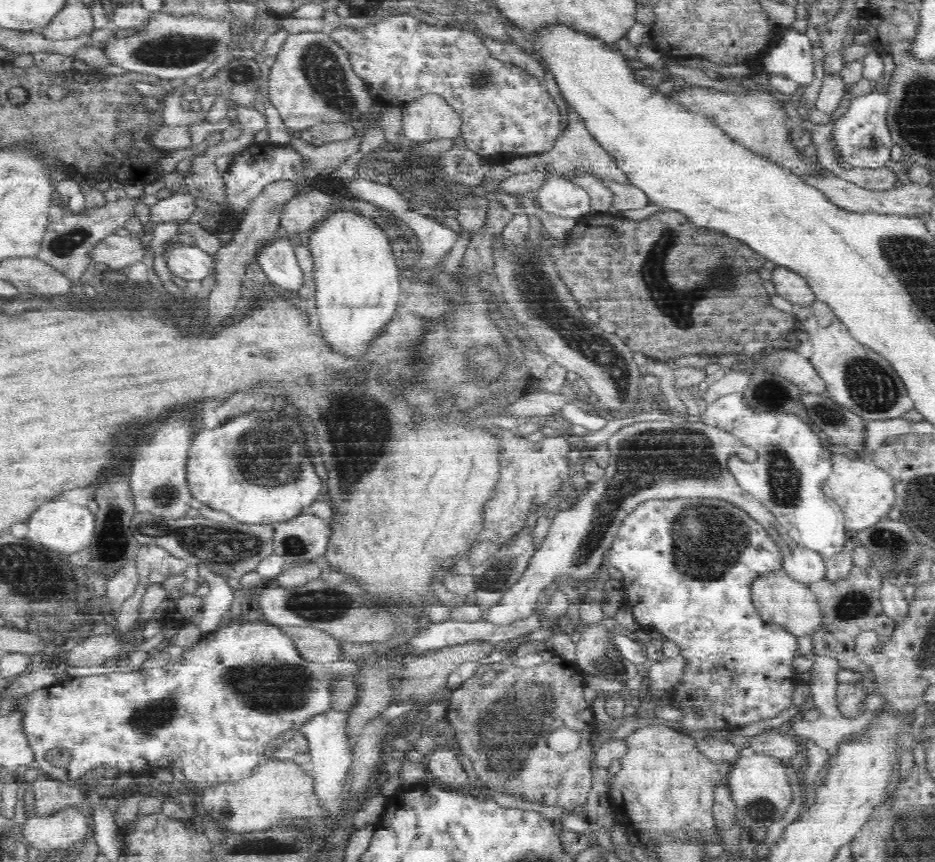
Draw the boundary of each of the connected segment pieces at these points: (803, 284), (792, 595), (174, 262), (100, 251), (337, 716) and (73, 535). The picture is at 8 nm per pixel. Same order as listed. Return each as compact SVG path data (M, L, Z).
M777 266L773 271L771 281L776 287L777 294L786 301L790 301L793 306L806 308L817 301L808 282L788 268Z
M784 570L760 577L752 587L753 605L758 616L768 625L784 629L796 638L812 636L823 626L823 616L816 595L805 585L792 580Z
M179 235L172 236L164 244L162 256L166 259L168 270L175 275L185 279L186 281L202 281L214 270L214 262L212 256L201 250L194 243L186 242L179 238Z
M111 234L90 246L88 262L90 266L103 262L112 271L124 272L143 258L144 241Z
M329 707L312 714L298 726L298 732L302 733L302 736L308 741L310 761L314 764L312 775L314 792L318 794L317 798L320 802L330 805L333 805L336 798L341 796L342 781L345 780L345 774L349 772L351 757L349 748L345 746L344 720L344 711Z
M54 498L44 502L28 522L28 538L36 540L60 554L73 554L82 549L88 549L95 528L95 515L86 508L86 505L77 505Z

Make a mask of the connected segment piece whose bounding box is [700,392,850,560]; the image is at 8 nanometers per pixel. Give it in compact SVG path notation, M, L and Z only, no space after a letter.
M743 392L720 394L716 400L708 401L707 410L700 417L701 422L723 426L724 429L735 433L736 438L739 438L748 448L752 448L756 452L756 460L750 463L740 459L735 453L730 454L726 466L739 486L755 496L756 500L759 500L772 512L789 537L806 548L820 552L825 560L835 556L834 554L838 554L843 549L848 534L850 534L845 527L844 513L838 504L822 491L824 482L832 474L835 467L833 463L835 448L825 444L826 440L822 438L822 435L818 436L800 416L794 413L776 410L758 412L744 400Z

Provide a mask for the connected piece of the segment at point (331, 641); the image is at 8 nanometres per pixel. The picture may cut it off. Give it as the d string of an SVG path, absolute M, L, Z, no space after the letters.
M278 624L276 627L290 637L298 655L304 660L325 665L340 661L338 641L331 634L310 626Z

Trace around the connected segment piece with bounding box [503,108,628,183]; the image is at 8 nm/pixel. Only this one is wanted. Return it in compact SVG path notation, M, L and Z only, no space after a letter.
M571 108L568 109L568 113L568 126L566 130L557 137L554 147L543 153L513 158L503 164L504 168L513 173L524 173L530 169L544 167L554 168L562 172L564 172L564 170L574 170L574 168L576 170L578 170L578 168L583 168L584 170L599 174L601 178L605 178L608 182L617 181L618 183L628 183L626 175L618 170L616 163L612 162L612 157L596 143L596 139L592 139L592 136L588 134L586 127L584 127L584 123L580 122L580 118L576 116L576 113L574 113Z

